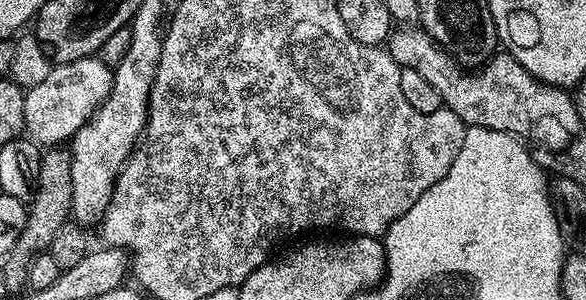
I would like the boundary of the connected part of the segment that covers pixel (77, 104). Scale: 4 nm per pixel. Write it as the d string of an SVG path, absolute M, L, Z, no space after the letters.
M98 56L82 57L64 65L56 64L48 77L37 87L26 90L25 119L26 136L40 147L59 147L70 142L82 125L99 110L99 105L111 90L112 66L99 60Z

